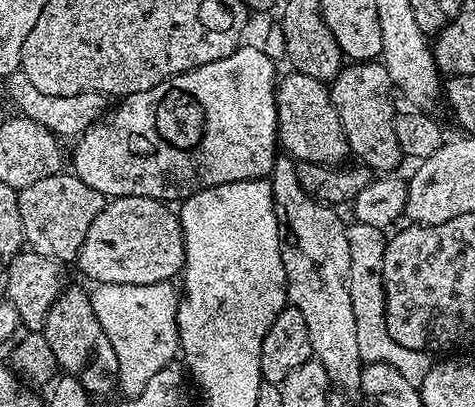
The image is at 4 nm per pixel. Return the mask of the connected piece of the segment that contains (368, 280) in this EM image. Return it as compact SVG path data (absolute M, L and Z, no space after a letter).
M350 224L346 228L347 243L349 244L349 295L353 304L355 331L359 343L359 355L365 363L387 363L398 369L408 381L416 382L424 377L431 361L426 354L411 351L395 339L385 326L385 292L381 268L383 267L383 251L385 250L386 234L370 225Z

